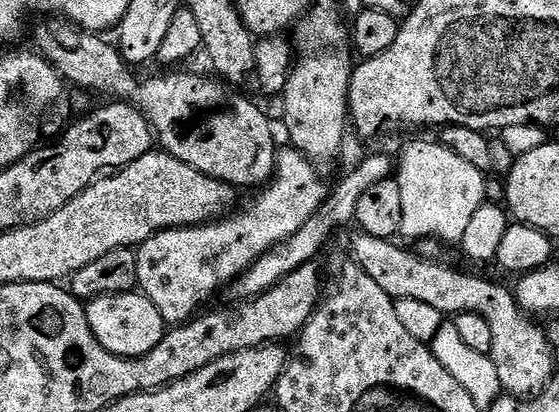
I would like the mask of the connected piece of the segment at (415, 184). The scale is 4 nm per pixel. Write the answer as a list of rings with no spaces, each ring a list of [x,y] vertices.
[[[418,140],[408,145],[402,156],[406,165],[403,168],[401,165],[396,172],[400,200],[404,202],[401,235],[412,236],[416,242],[429,239],[460,242],[476,210],[487,203],[487,177],[472,162],[466,162],[441,142]]]

